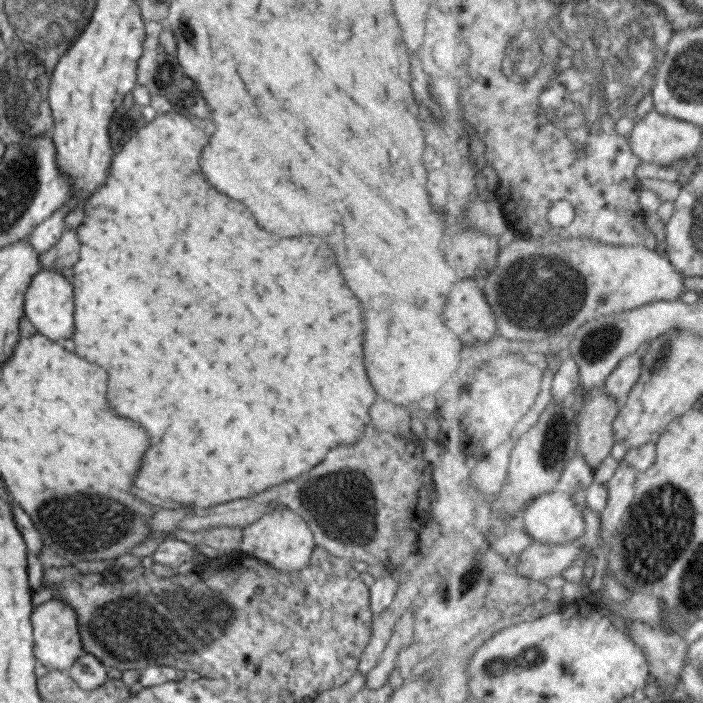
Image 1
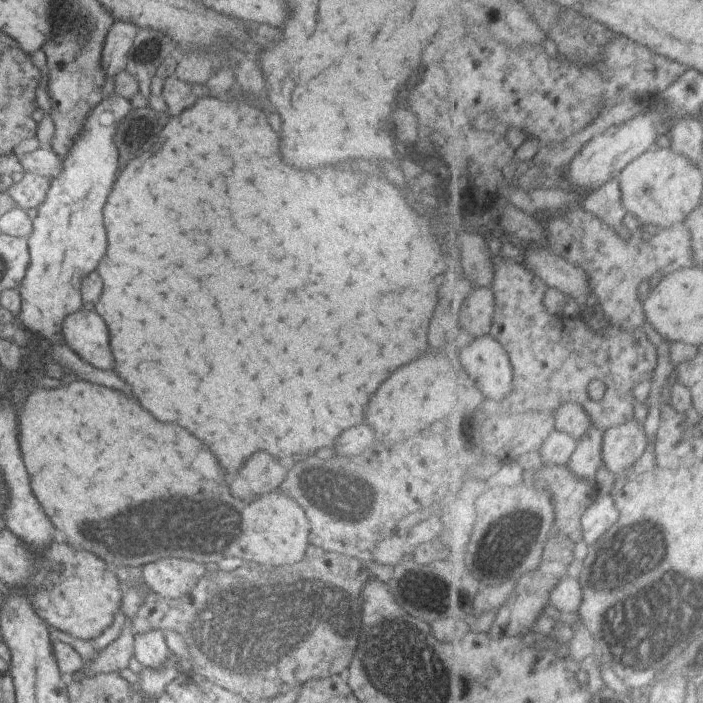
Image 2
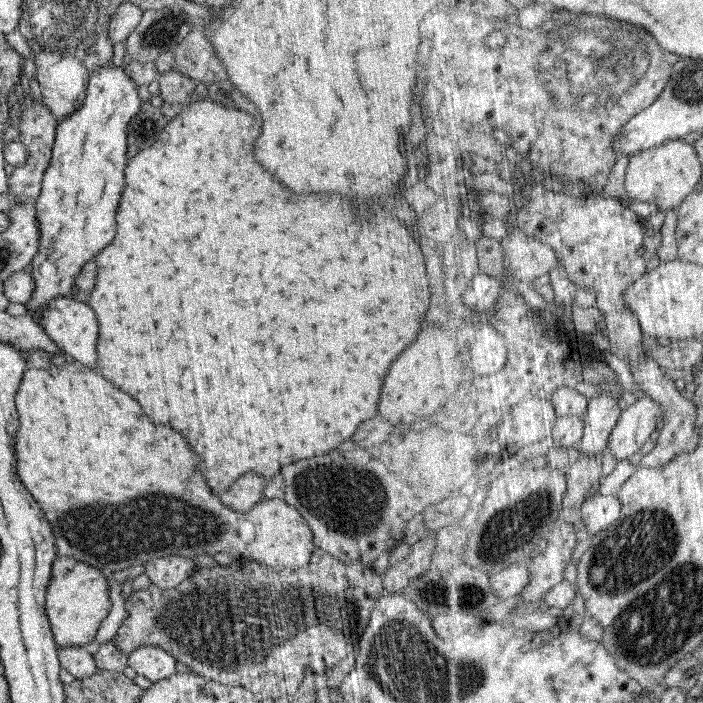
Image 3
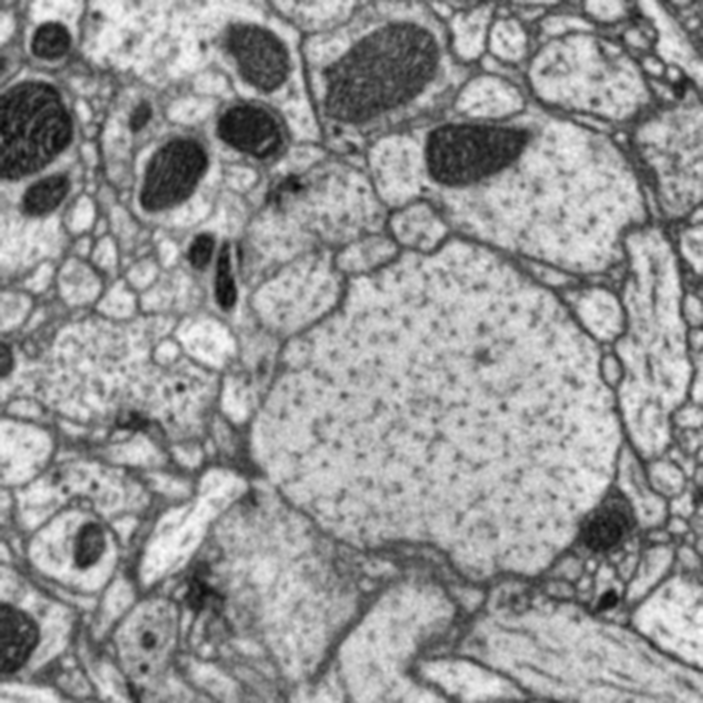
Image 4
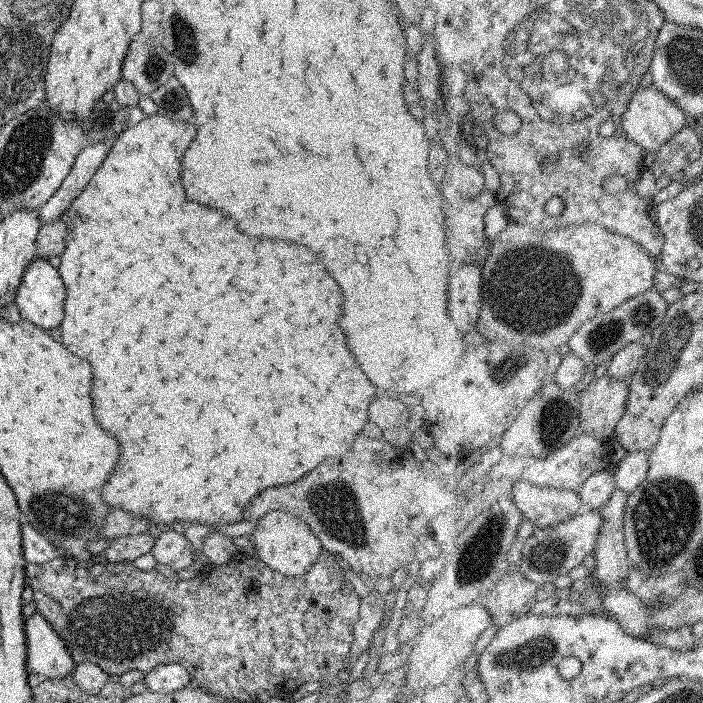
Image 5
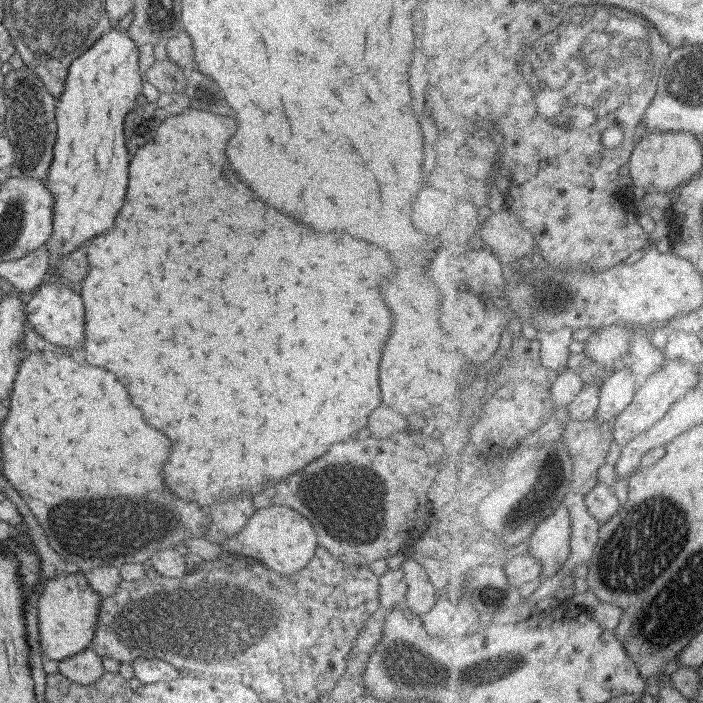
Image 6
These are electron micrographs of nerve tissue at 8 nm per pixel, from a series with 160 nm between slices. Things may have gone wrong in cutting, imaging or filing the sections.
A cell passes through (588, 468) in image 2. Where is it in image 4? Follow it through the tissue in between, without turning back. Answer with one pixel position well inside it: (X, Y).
(102, 257)

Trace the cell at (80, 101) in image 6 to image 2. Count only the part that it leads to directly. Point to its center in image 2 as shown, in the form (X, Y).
(67, 242)

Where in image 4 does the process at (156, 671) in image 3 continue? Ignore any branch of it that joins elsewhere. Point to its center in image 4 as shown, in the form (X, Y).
(507, 39)

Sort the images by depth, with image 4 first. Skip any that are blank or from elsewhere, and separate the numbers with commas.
4, 2, 3, 6, 1, 5

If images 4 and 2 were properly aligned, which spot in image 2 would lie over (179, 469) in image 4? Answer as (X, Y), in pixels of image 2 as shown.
(541, 264)

